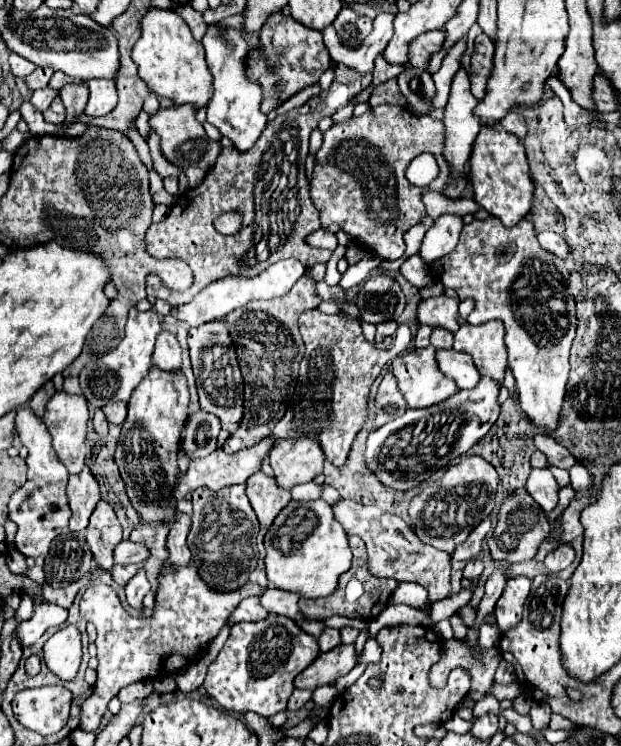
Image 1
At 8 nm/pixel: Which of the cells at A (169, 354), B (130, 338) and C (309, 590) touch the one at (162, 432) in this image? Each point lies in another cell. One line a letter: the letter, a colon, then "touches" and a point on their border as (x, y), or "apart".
A: touches (165, 370)
B: touches (139, 383)
C: apart

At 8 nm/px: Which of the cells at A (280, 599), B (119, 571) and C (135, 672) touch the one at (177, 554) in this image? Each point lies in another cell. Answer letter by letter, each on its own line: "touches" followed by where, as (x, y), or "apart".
A: apart
B: apart
C: touches (178, 566)

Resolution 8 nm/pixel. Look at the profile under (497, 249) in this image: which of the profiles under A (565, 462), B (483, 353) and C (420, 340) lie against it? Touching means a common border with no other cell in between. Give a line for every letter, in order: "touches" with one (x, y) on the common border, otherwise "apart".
A: touches (543, 432)
B: touches (504, 334)
C: apart

